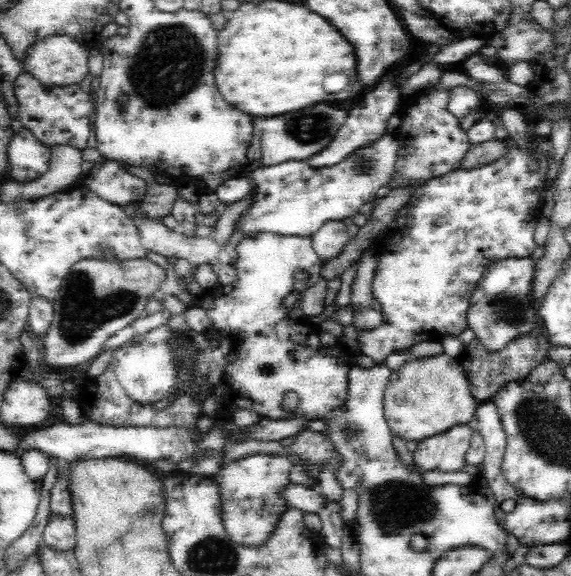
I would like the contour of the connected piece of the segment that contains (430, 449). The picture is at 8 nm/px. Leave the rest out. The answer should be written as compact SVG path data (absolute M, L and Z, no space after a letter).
M457 425L448 433L426 438L417 444L413 462L421 472L456 472L465 465L473 431L469 425Z

